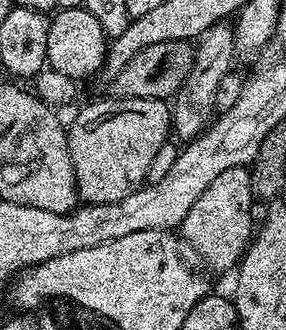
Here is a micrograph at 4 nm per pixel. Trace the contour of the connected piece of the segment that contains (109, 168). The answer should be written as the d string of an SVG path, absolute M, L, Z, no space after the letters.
M102 96L99 102L88 103L71 122L68 122L66 131L79 199L83 203L95 206L112 204L116 200L124 200L124 196L132 196L132 192L136 192L147 181L149 165L171 134L172 110L161 98L124 100Z

